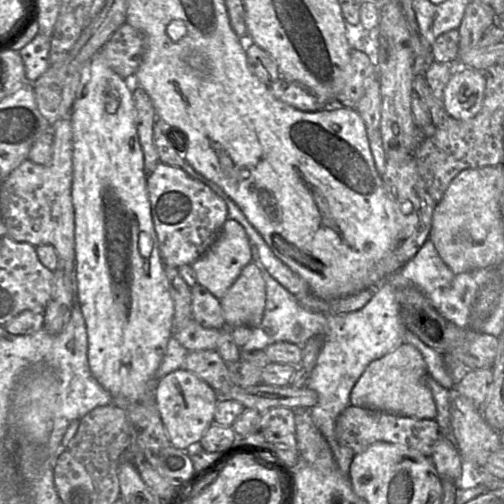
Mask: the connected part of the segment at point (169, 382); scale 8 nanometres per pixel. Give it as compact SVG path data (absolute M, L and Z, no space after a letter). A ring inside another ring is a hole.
M180 368L161 379L153 389L153 400L172 446L185 450L199 443L207 428L213 423L219 395L201 378Z

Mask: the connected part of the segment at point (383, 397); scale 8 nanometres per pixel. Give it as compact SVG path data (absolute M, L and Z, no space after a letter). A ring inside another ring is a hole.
M402 344L372 361L351 390L350 405L398 416L435 420L437 408L421 353L411 344Z

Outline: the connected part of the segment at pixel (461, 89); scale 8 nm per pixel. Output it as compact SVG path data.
M470 67L454 69L441 101L446 113L463 121L475 117L482 108L485 86L482 71Z

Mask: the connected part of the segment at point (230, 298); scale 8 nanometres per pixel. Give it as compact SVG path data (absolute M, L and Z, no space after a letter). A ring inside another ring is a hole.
M251 262L220 299L226 327L258 327L266 305L265 281L259 267Z

